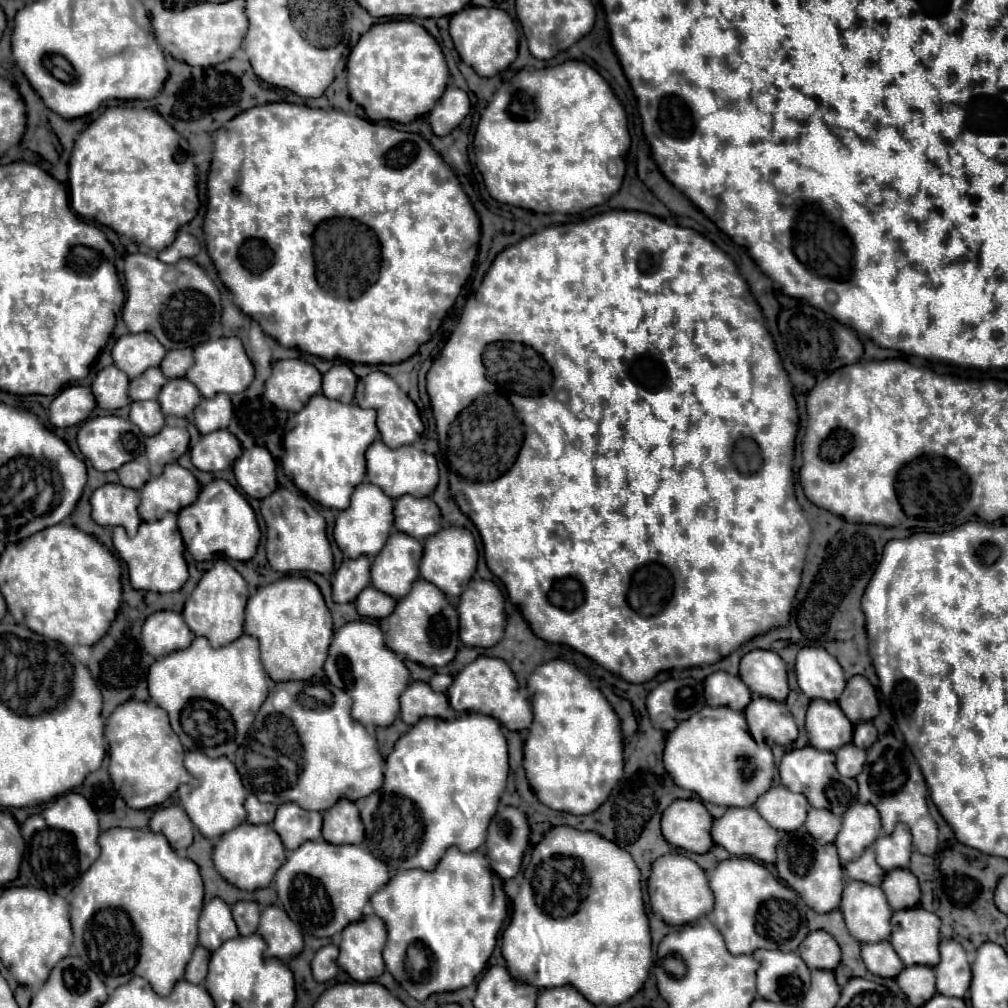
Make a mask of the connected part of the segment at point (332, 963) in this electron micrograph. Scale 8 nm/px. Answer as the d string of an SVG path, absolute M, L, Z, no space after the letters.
M333 943L321 947L321 949L315 953L315 957L313 957L313 961L311 961L311 969L313 969L315 981L325 983L325 981L335 979L335 975L337 975L337 971L339 971L339 967L337 967L337 955L339 955L339 949L337 949L337 945L333 945Z

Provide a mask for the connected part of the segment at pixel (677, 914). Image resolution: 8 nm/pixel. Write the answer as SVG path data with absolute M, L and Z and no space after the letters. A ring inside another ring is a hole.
M679 853L663 855L653 863L653 873L649 877L649 895L653 911L659 913L671 925L693 923L713 911L713 893L709 889L705 871L695 861Z

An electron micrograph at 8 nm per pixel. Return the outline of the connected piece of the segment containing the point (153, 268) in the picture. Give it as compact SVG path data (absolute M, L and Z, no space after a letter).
M135 253L125 257L125 287L127 287L127 301L123 307L123 321L131 333L155 333L159 343L165 349L183 349L195 347L199 343L209 341L211 331L219 325L221 319L221 299L219 291L207 273L191 259L179 261L175 265L167 265L157 257Z

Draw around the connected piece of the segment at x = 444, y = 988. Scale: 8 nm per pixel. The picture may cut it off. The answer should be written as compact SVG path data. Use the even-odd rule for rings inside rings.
M457 847L447 849L433 871L399 871L369 901L371 911L387 925L387 945L383 949L385 967L417 1001L425 1001L433 993L457 991L475 983L495 949L497 935L507 916L506 904L507 897L502 890L501 879L491 870L487 857L481 851L463 853Z

